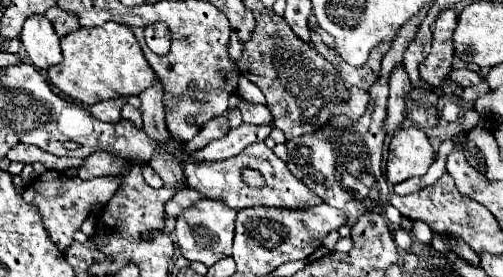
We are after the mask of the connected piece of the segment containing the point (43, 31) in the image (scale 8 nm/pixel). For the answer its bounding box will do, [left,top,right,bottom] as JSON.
[21,16,63,70]

